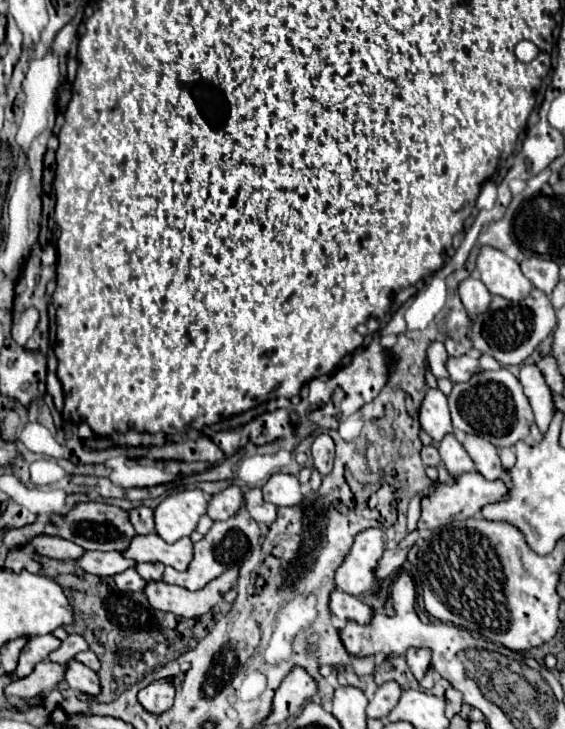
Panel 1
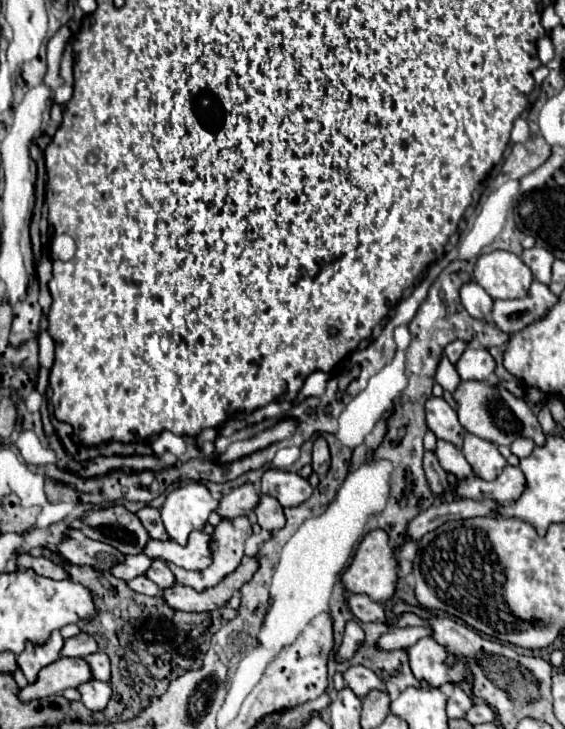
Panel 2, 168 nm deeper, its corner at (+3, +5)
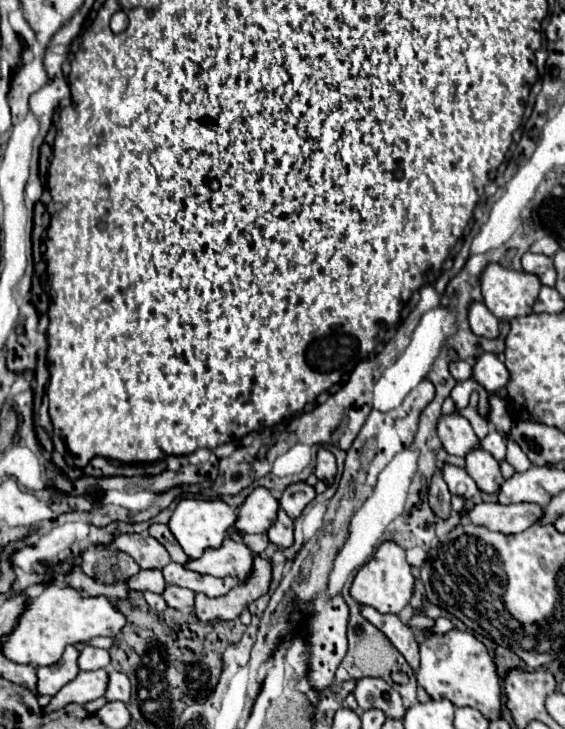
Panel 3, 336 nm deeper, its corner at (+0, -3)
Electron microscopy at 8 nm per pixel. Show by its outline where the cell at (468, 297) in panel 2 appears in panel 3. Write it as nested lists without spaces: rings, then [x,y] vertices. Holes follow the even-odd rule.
[[[472,302],[468,308],[468,320],[470,320],[470,328],[476,336],[484,336],[484,338],[496,338],[500,334],[500,322],[498,318],[486,308],[484,302]]]

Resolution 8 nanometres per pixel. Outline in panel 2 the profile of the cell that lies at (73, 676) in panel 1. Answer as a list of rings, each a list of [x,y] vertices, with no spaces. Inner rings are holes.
[[[91,680],[87,684],[81,684],[79,686],[79,692],[81,692],[81,700],[83,704],[93,710],[93,712],[101,712],[107,708],[107,702],[111,700],[113,696],[113,690],[111,690],[111,684],[107,682],[99,682],[99,680]]]

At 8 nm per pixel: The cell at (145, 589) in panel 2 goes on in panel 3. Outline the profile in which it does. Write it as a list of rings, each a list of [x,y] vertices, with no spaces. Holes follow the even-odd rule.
[[[144,592],[144,600],[146,600],[146,602],[148,602],[148,606],[150,606],[152,610],[156,610],[156,612],[162,612],[162,610],[166,610],[166,602],[164,602],[164,598],[162,598],[160,594]]]

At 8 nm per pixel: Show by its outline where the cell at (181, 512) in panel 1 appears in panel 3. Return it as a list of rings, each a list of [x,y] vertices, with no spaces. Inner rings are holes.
[[[184,498],[178,502],[168,526],[174,534],[174,538],[178,540],[178,544],[182,546],[182,550],[190,556],[190,558],[200,558],[202,552],[206,548],[216,548],[220,546],[220,542],[226,538],[226,528],[230,528],[236,520],[236,512],[234,508],[230,508],[226,502],[222,500],[196,500],[196,498]]]

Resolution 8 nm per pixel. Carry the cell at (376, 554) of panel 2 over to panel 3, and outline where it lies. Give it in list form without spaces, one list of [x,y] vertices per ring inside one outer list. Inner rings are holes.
[[[384,542],[376,550],[376,554],[358,570],[358,574],[352,582],[350,594],[356,602],[372,606],[382,614],[386,614],[386,612],[396,614],[410,602],[412,586],[414,586],[414,576],[404,558],[404,550],[396,542]]]

